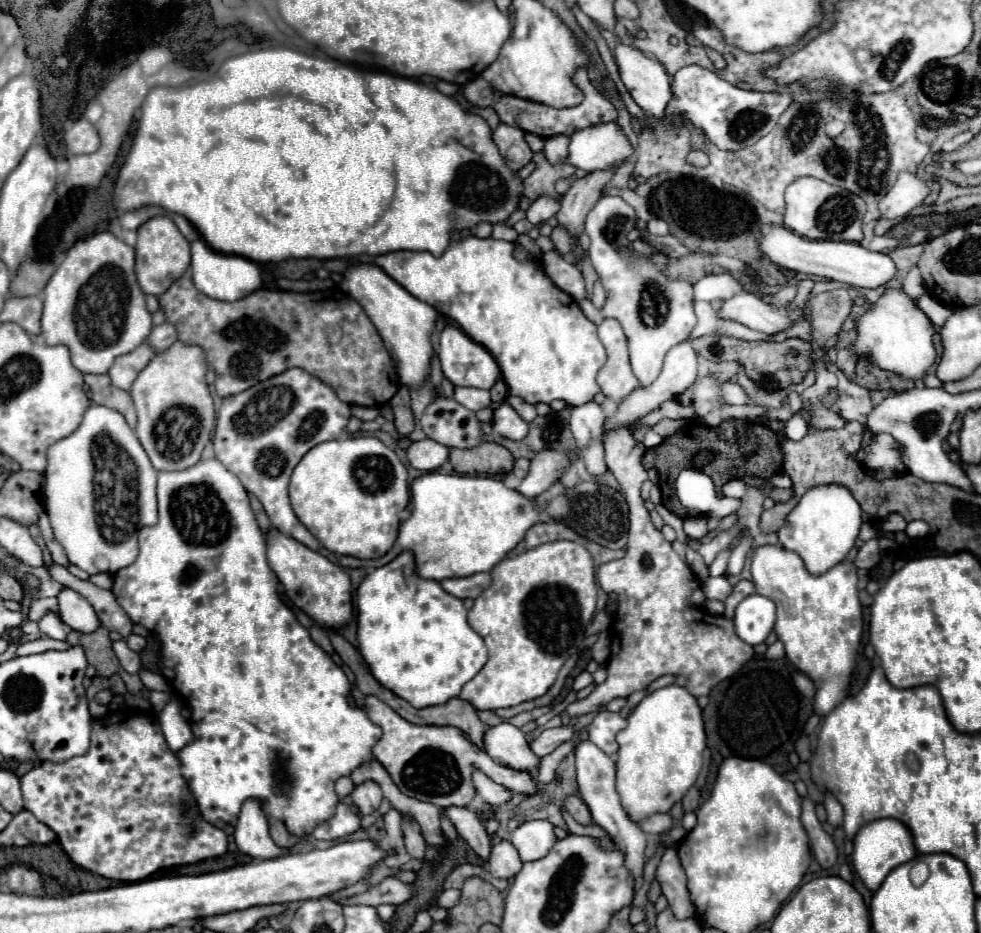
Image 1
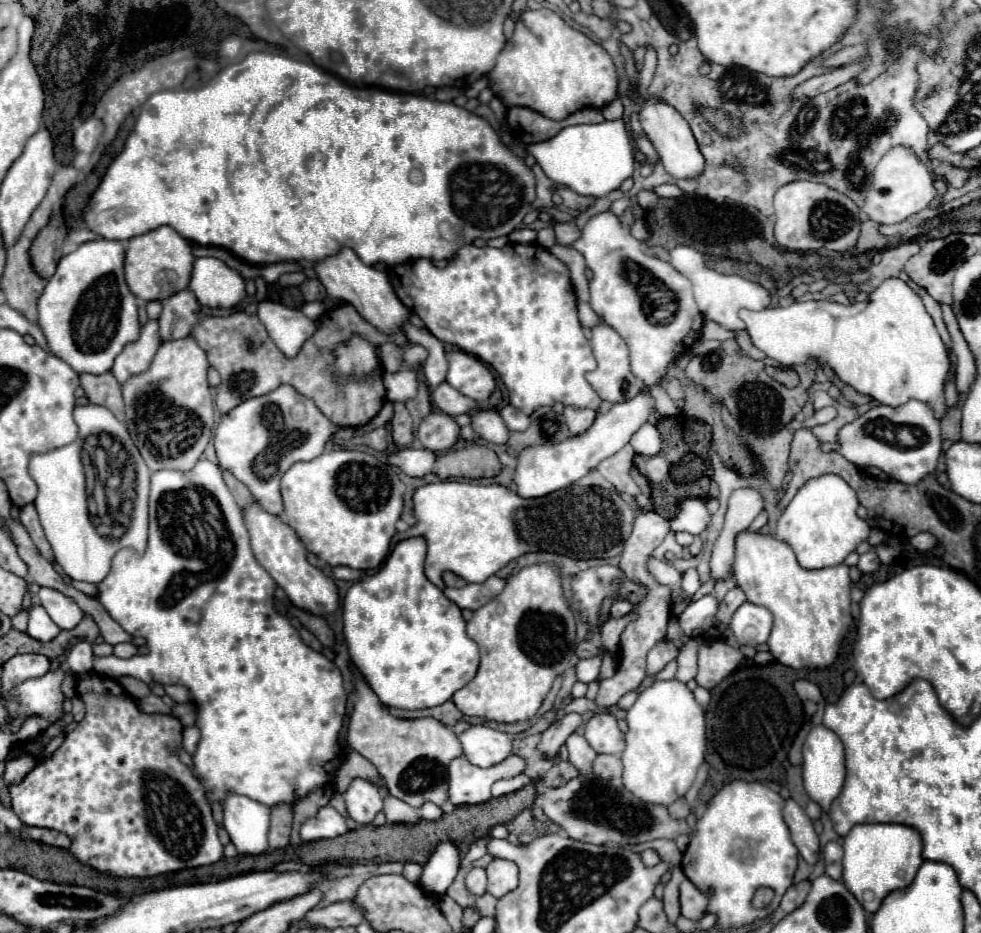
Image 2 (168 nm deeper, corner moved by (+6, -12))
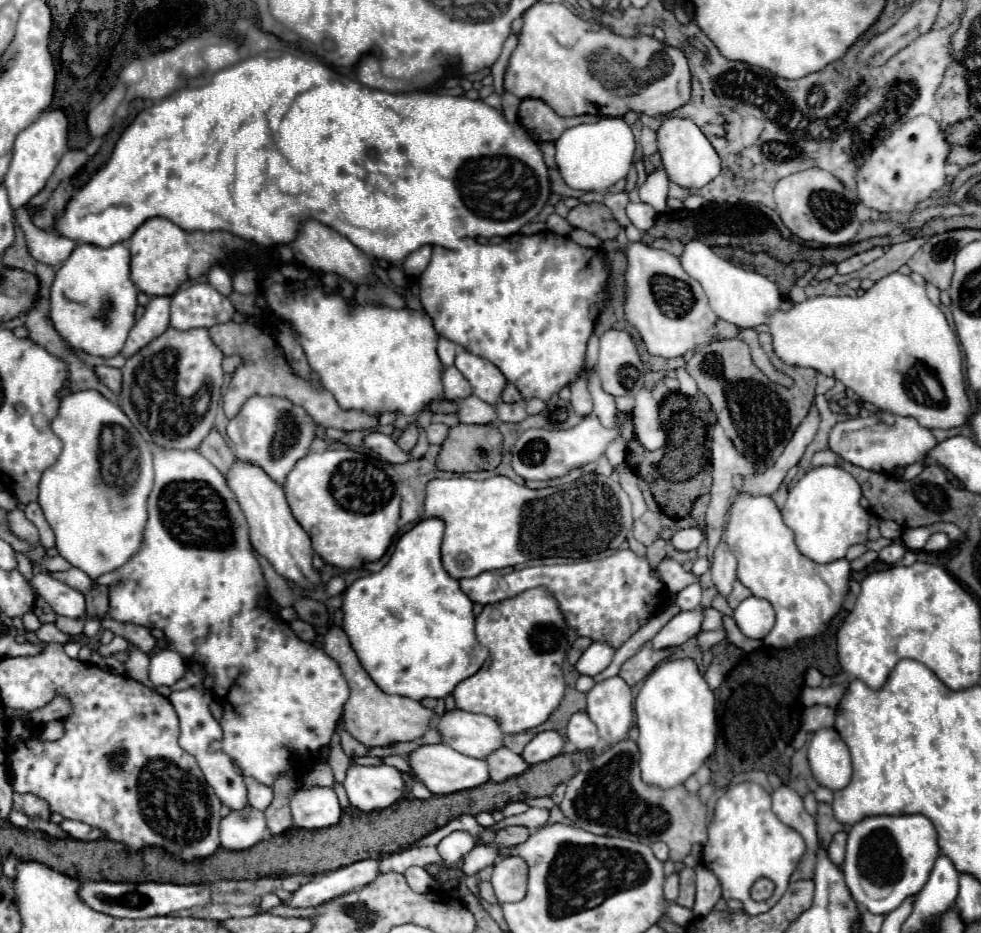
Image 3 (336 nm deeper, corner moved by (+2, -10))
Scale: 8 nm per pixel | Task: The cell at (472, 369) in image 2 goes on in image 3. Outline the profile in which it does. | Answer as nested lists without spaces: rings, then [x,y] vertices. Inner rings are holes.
[[[461,350],[455,358],[455,366],[471,382],[473,394],[477,398],[481,398],[487,404],[495,404],[501,398],[507,380],[501,374],[501,370],[497,370],[497,366],[493,366],[489,360]]]

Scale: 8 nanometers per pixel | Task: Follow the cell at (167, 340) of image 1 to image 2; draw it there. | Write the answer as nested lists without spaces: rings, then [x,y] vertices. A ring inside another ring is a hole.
[[[183,290],[163,302],[163,314],[159,318],[159,338],[163,342],[189,336],[193,324],[199,318],[199,304],[193,292]]]

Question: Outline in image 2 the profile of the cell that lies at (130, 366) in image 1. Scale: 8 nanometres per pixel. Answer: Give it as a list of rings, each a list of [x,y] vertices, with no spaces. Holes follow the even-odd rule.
[[[149,320],[141,328],[139,340],[133,344],[127,344],[125,350],[115,358],[111,372],[117,378],[117,382],[125,384],[131,376],[145,372],[159,346],[161,346],[161,340],[157,336],[157,322]]]

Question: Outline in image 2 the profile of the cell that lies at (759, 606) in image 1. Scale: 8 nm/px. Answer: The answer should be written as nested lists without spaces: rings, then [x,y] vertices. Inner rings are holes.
[[[745,602],[733,614],[731,630],[741,646],[755,648],[755,646],[767,642],[769,632],[771,632],[771,624],[773,624],[773,618],[771,618],[771,612],[767,608]]]

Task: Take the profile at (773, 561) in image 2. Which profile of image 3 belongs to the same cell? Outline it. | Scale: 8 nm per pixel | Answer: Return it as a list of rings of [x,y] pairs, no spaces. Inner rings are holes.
[[[739,492],[731,498],[725,522],[725,544],[737,558],[737,578],[753,596],[769,600],[775,608],[777,622],[763,640],[767,646],[795,646],[801,638],[819,634],[841,610],[843,596],[849,590],[849,560],[841,558],[829,564],[817,564],[803,556],[771,496]]]

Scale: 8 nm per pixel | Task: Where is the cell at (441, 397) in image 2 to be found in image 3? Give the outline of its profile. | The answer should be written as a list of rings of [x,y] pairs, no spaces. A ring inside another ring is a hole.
[[[449,366],[449,368],[443,370],[443,388],[445,388],[445,398],[447,400],[457,400],[457,398],[471,396],[469,380],[465,380],[463,374],[455,366]]]

